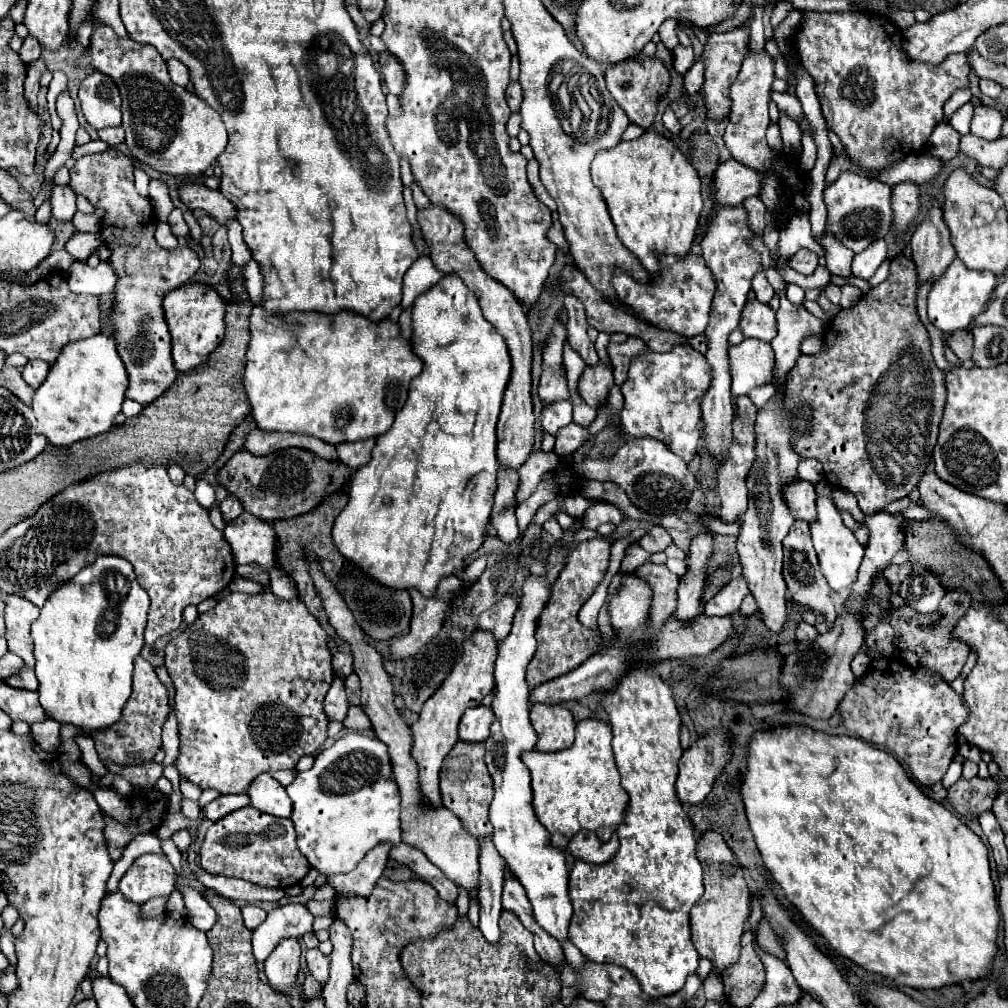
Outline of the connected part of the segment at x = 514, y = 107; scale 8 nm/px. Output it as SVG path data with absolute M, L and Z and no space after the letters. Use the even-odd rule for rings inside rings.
M511 82L507 86L505 98L507 98L507 104L509 104L511 112L517 112L519 110L519 104L521 104L521 86L519 86L519 82Z

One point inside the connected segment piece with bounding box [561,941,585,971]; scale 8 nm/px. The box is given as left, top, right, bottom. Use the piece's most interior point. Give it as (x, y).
(575, 958)

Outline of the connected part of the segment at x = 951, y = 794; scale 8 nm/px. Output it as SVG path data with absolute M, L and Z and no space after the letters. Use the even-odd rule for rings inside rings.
M993 778L981 780L959 780L953 784L947 792L947 800L953 804L953 808L963 816L977 816L993 806L993 800L997 796L997 784Z

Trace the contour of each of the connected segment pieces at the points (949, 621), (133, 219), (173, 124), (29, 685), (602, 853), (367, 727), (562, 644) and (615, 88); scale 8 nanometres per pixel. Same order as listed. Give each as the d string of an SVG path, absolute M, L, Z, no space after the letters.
M949 590L941 604L939 610L933 612L931 616L919 616L919 612L911 610L909 606L901 606L895 608L891 612L891 626L895 630L895 638L893 638L893 646L899 650L911 650L917 654L919 664L923 668L927 668L933 674L939 674L947 684L951 684L959 674L961 668L969 656L969 646L963 642L957 642L951 638L951 630L955 628L955 624L959 622L959 618L967 612L971 604L971 596L963 590Z
M109 148L99 154L83 156L71 168L71 188L85 196L95 208L105 208L107 216L101 224L101 236L111 248L111 266L119 274L115 286L115 312L111 316L115 326L115 340L119 354L123 356L125 368L129 372L127 398L147 406L151 400L159 398L177 378L171 358L171 336L163 320L163 298L167 292L193 280L199 270L199 256L191 248L161 248L155 238L157 216L145 198L135 192L133 182L133 162L119 150Z
M97 24L89 46L75 64L107 74L117 84L123 100L125 144L139 162L171 176L199 176L225 150L227 130L221 116L199 96L171 82L165 60L151 44L121 38L109 26Z
M25 668L23 672L15 674L15 676L9 676L3 680L5 684L13 686L13 688L23 688L23 690L37 690L37 680L35 680L35 672Z
M577 832L571 838L571 844L567 846L567 852L575 860L583 860L587 864L605 864L609 862L619 848L617 834L611 836L611 840L601 842L593 832Z
M351 706L351 708L349 708L349 714L347 714L343 726L349 728L349 730L355 730L355 732L361 732L361 734L373 732L371 720L365 716L365 712L363 712L359 706Z
M607 540L581 542L571 552L569 562L565 564L563 572L555 580L551 588L551 598L547 606L543 608L537 622L537 632L535 632L537 652L527 668L527 684L531 688L571 672L571 668L577 668L579 664L583 664L583 660L587 660L587 656L595 654L599 646L599 634L595 634L589 628L583 628L577 620L577 614L581 606L589 600L589 596L593 594L595 586L603 580L603 574L609 566L609 548L611 544Z
M637 54L627 62L619 62L611 66L605 72L605 80L607 80L607 90L619 102L619 106L627 112L629 120L633 124L639 124L641 128L649 128L657 114L657 100L667 90L667 84L669 84L669 72L665 64L655 56Z

